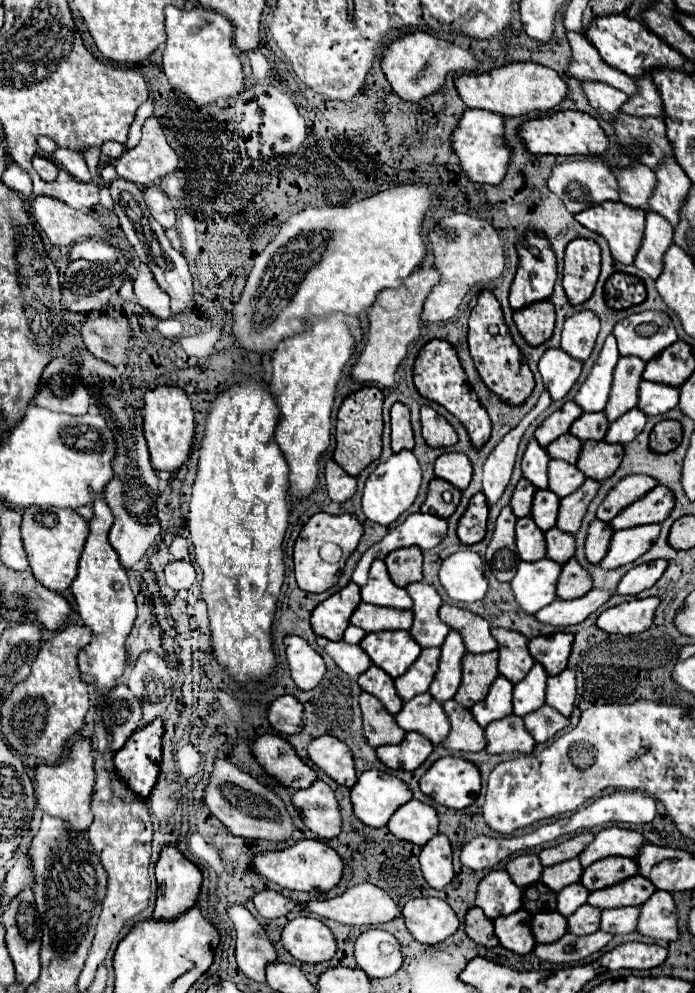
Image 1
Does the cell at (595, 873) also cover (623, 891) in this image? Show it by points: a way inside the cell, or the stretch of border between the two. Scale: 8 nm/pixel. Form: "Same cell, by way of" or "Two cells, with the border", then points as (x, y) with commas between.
Two cells, with the border (589, 893), (613, 886), (622, 880), (626, 880), (626, 878), (631, 878), (638, 874)

